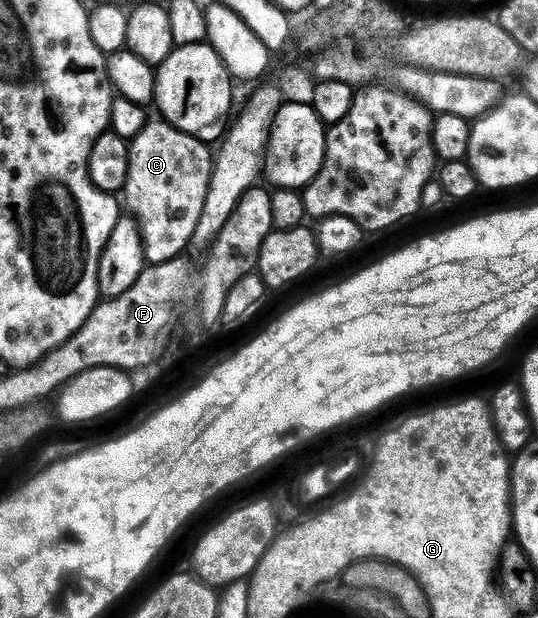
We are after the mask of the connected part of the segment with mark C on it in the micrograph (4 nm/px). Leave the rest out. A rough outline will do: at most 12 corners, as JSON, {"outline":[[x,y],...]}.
{"outline":[[149,120],[129,144],[122,203],[147,262],[197,234],[214,153]]}

